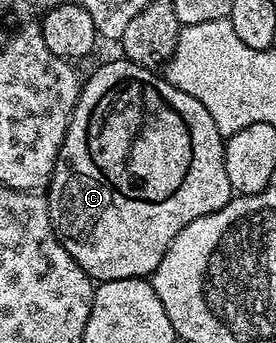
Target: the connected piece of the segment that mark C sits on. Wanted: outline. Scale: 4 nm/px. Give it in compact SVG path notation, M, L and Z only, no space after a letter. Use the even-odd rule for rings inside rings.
M118 58L119 60L111 60L108 64L103 64L91 77L86 77L85 83L82 85L79 93L79 101L75 103L75 108L71 111L71 120L67 124L67 134L63 139L63 146L59 151L59 161L55 164L55 173L51 175L51 183L45 192L47 209L49 210L49 218L51 225L55 231L55 236L63 243L63 249L66 250L71 257L79 263L80 268L91 277L92 281L102 282L104 280L133 280L136 278L150 277L151 273L157 270L157 266L161 262L161 258L165 258L165 254L171 249L171 244L177 238L177 234L181 234L181 230L185 230L185 226L189 226L189 222L197 222L197 218L205 218L209 214L213 214L217 210L221 210L233 198L231 183L229 182L229 174L225 170L225 158L223 157L223 149L225 147L225 138L217 130L217 126L213 122L213 118L209 118L209 110L205 110L205 106L201 106L201 102L197 102L197 98L193 98L189 94L185 94L181 90L177 90L162 75L156 74L152 69L145 68L141 64L134 64L132 60L126 58Z

